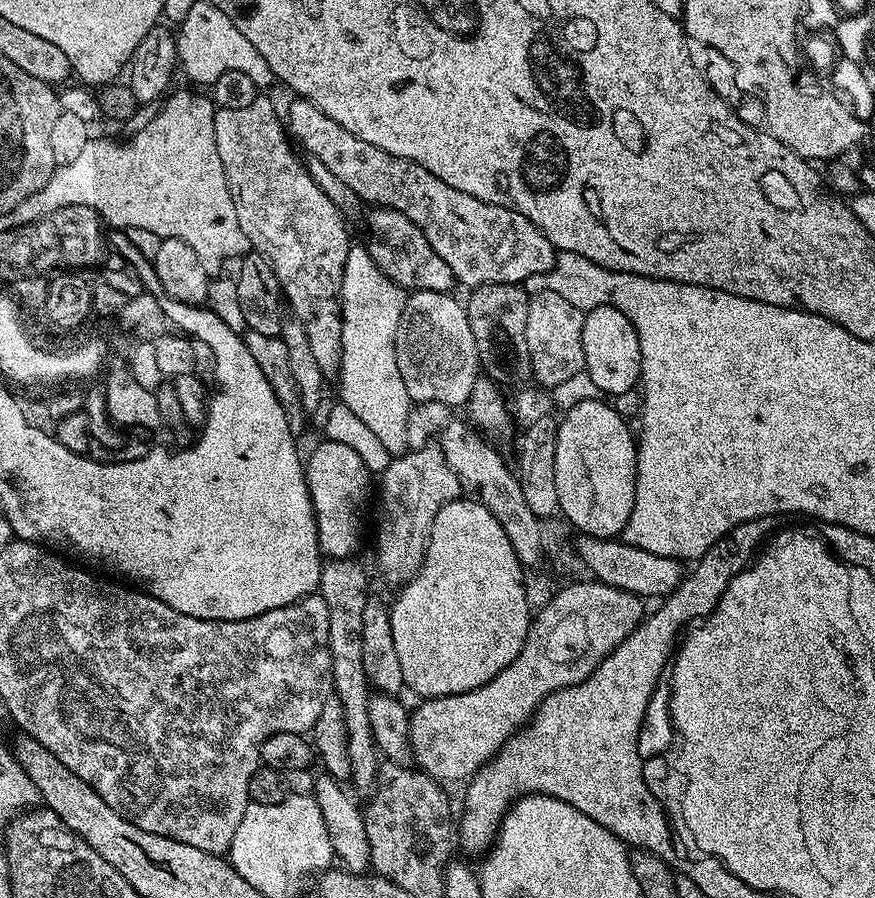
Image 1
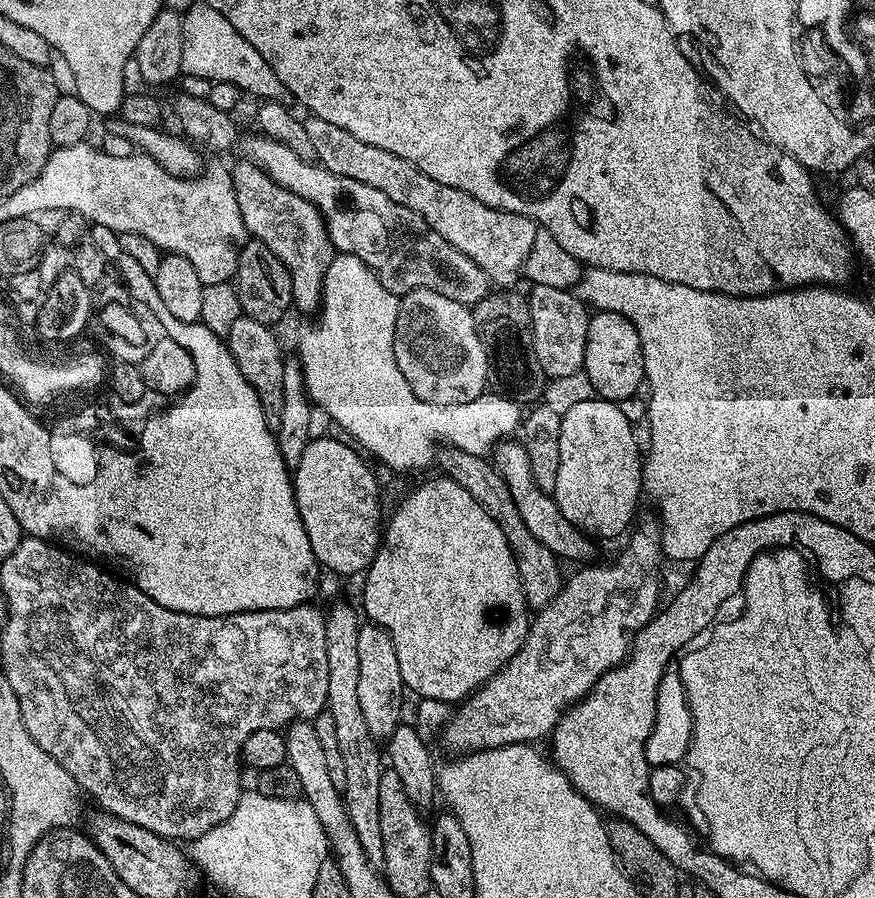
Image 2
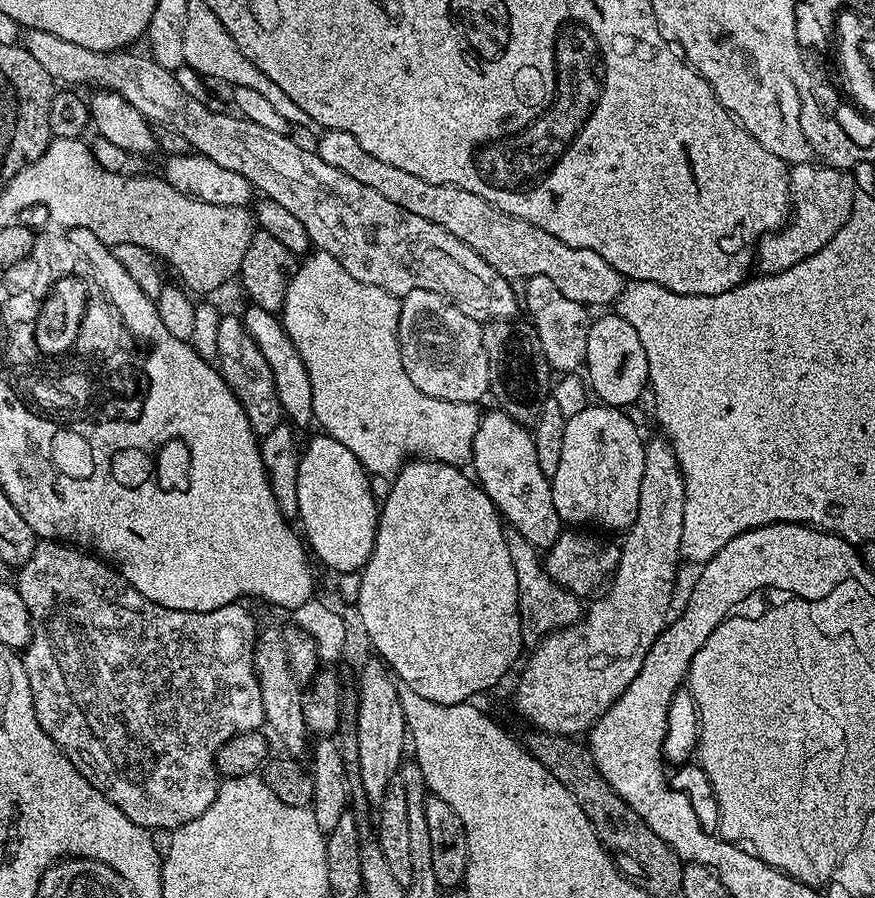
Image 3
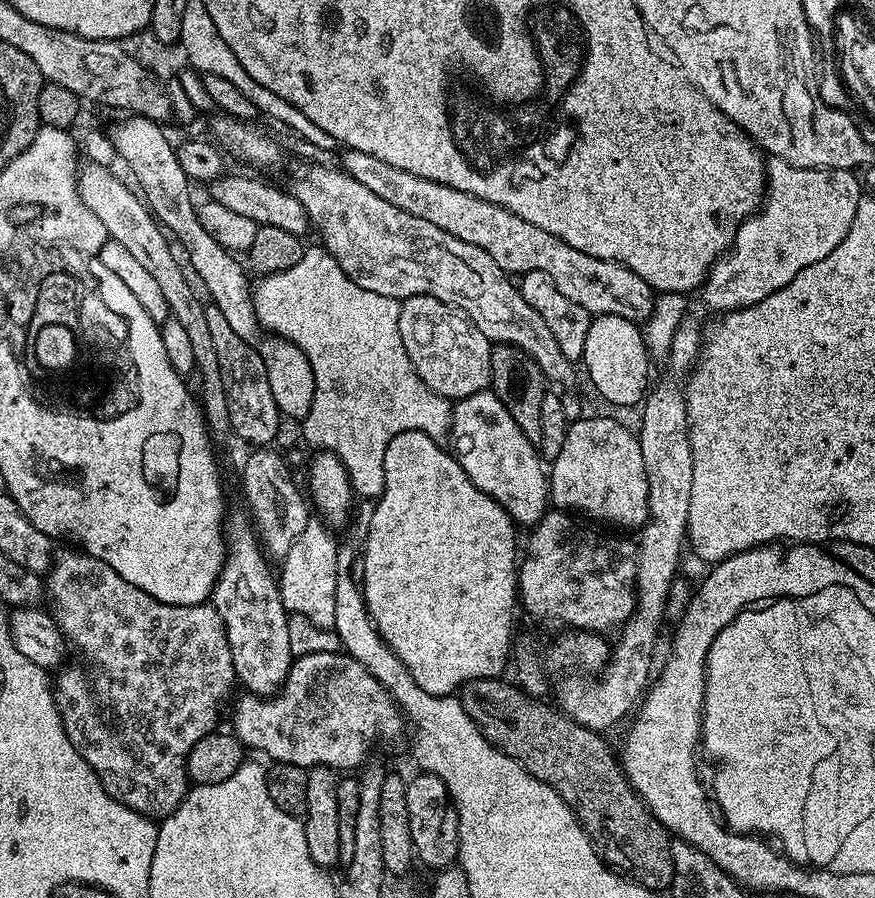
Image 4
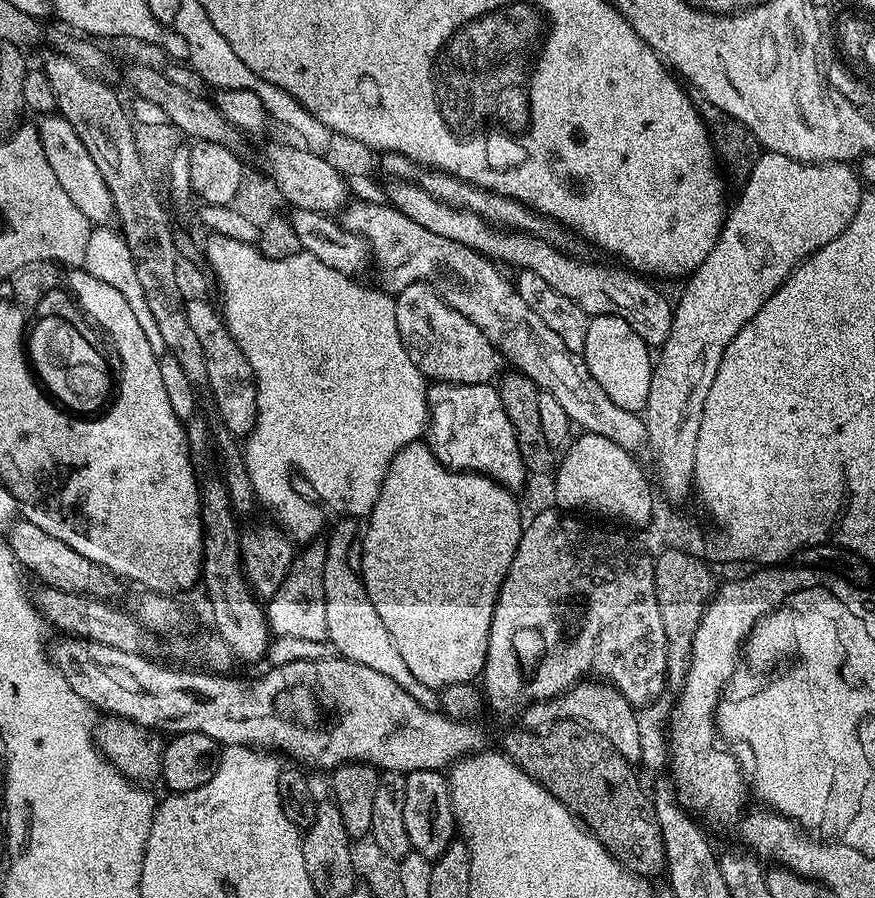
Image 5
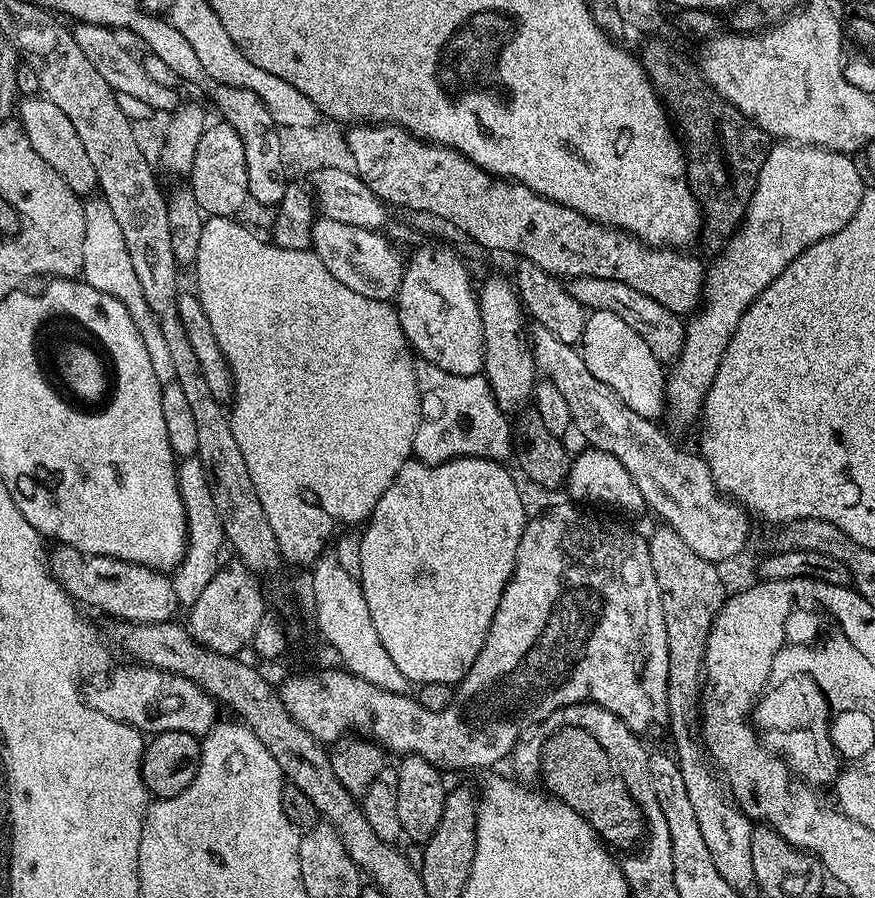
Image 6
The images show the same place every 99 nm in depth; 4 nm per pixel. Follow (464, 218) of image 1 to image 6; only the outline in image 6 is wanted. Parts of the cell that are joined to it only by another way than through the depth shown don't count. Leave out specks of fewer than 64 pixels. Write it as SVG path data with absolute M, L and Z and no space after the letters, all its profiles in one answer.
M574 276L567 281L566 287L585 310L593 312L610 310L610 314L618 314L618 318L622 318L622 322L626 322L630 326L630 330L638 330L638 334L642 334L642 342L646 342L646 346L650 346L650 354L654 354L654 358L658 358L661 362L675 361L684 341L685 321L677 313L666 310L666 306L662 306L662 302L654 302L654 298L646 298L646 294L634 290L634 286L626 286L626 282L614 282L610 278Z

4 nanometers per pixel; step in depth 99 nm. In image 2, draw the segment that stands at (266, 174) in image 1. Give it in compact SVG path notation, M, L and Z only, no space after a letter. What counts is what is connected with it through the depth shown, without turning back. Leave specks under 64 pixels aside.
M256 164L231 165L232 185L242 210L242 222L251 239L262 242L286 266L290 274L295 311L315 313L324 299L326 270L334 255L332 240L324 225L324 216L298 194L283 188Z

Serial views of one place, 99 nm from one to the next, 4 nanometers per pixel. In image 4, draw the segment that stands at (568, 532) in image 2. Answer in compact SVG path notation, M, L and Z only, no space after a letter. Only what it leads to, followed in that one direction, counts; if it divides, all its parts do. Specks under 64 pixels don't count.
M485 390L478 394L470 394L452 404L451 440L451 451L454 453L456 461L462 466L462 470L466 470L466 478L470 478L470 482L474 482L474 486L478 486L478 490L482 490L482 494L494 498L494 502L498 502L498 506L502 506L502 510L506 510L506 514L513 524L534 526L544 517L545 512L549 511L550 476L546 471L545 461L542 459L537 445L532 444L530 438L526 438L526 434L522 434L518 422L514 422L514 418L510 418L510 410L506 410L506 406L502 406L502 402L493 392Z

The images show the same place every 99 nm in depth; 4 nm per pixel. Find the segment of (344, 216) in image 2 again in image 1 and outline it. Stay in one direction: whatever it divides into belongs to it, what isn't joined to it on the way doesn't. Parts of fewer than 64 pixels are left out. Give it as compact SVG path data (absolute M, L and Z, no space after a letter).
M373 207L368 216L368 232L372 237L366 241L368 253L374 262L393 282L405 290L419 290L421 292L453 291L452 284L457 283L456 275L434 254L434 246L426 242L426 234L410 218L393 208Z

